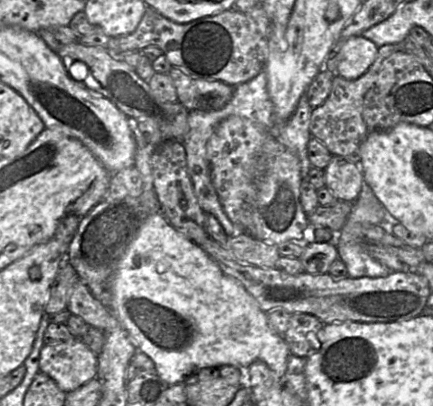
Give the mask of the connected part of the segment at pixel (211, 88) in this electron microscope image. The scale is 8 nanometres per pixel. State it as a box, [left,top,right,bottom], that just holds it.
[167,67,235,111]

